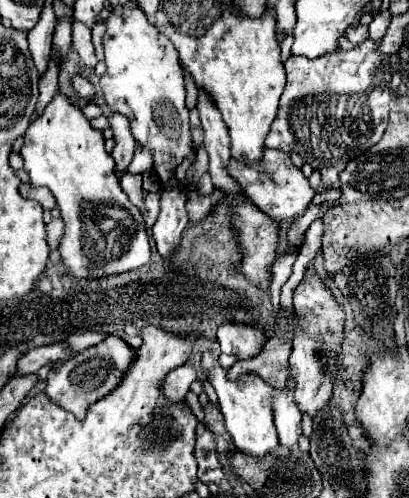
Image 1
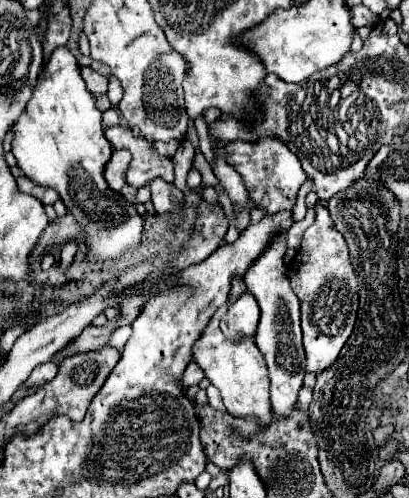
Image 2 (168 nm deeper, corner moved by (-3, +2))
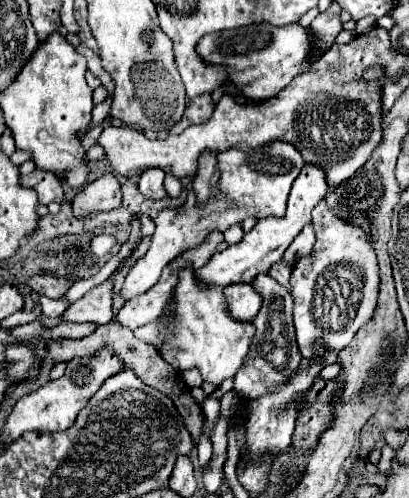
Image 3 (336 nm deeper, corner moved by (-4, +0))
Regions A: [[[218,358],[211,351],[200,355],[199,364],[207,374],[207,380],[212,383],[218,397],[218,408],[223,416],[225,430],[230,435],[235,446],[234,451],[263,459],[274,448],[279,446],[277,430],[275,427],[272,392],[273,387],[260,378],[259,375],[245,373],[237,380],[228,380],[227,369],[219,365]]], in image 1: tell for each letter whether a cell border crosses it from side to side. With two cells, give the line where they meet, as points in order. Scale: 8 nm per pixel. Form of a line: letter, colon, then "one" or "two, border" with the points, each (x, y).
A: one

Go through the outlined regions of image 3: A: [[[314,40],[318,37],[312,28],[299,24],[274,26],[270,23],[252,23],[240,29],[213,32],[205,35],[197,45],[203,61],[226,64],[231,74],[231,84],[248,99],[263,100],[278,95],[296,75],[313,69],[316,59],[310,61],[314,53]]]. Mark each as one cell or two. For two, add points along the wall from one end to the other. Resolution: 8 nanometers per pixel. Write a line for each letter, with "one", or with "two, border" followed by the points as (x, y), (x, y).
A: one

